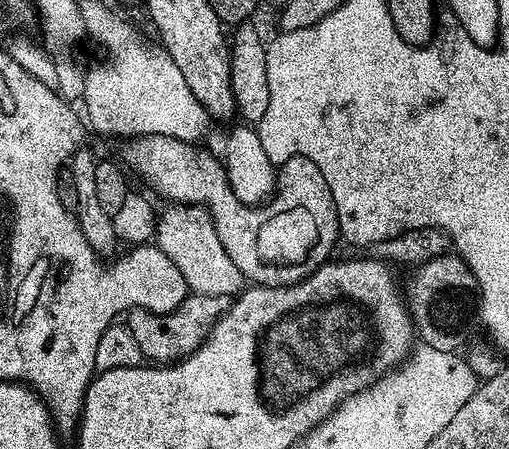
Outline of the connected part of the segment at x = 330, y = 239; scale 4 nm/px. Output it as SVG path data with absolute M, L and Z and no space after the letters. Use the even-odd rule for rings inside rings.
M294 156L278 165L277 191L270 197L270 201L275 203L275 212L279 212L279 208L287 212L291 204L299 204L299 208L307 204L307 252L303 252L303 256L295 252L295 284L299 284L306 276L312 276L318 268L328 263L332 259L331 251L334 250L335 243L340 243L335 196L321 170L317 170L309 158Z

